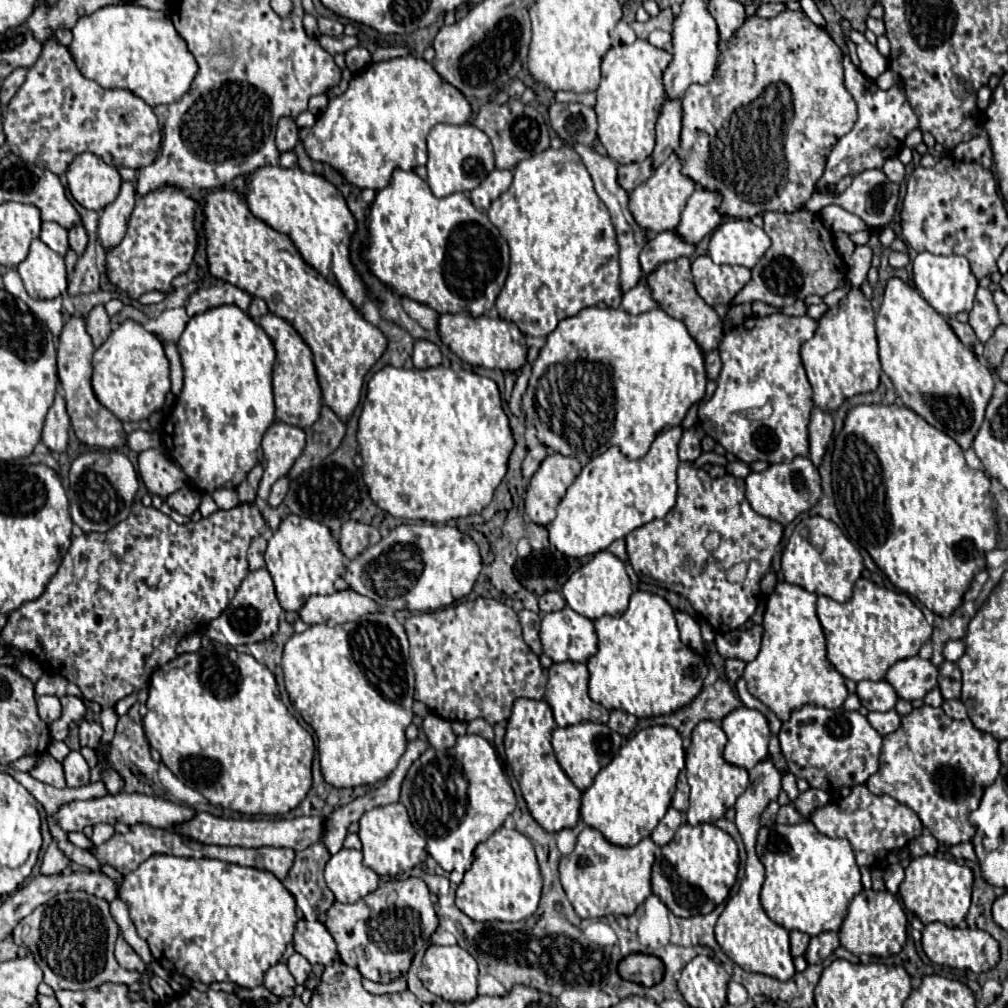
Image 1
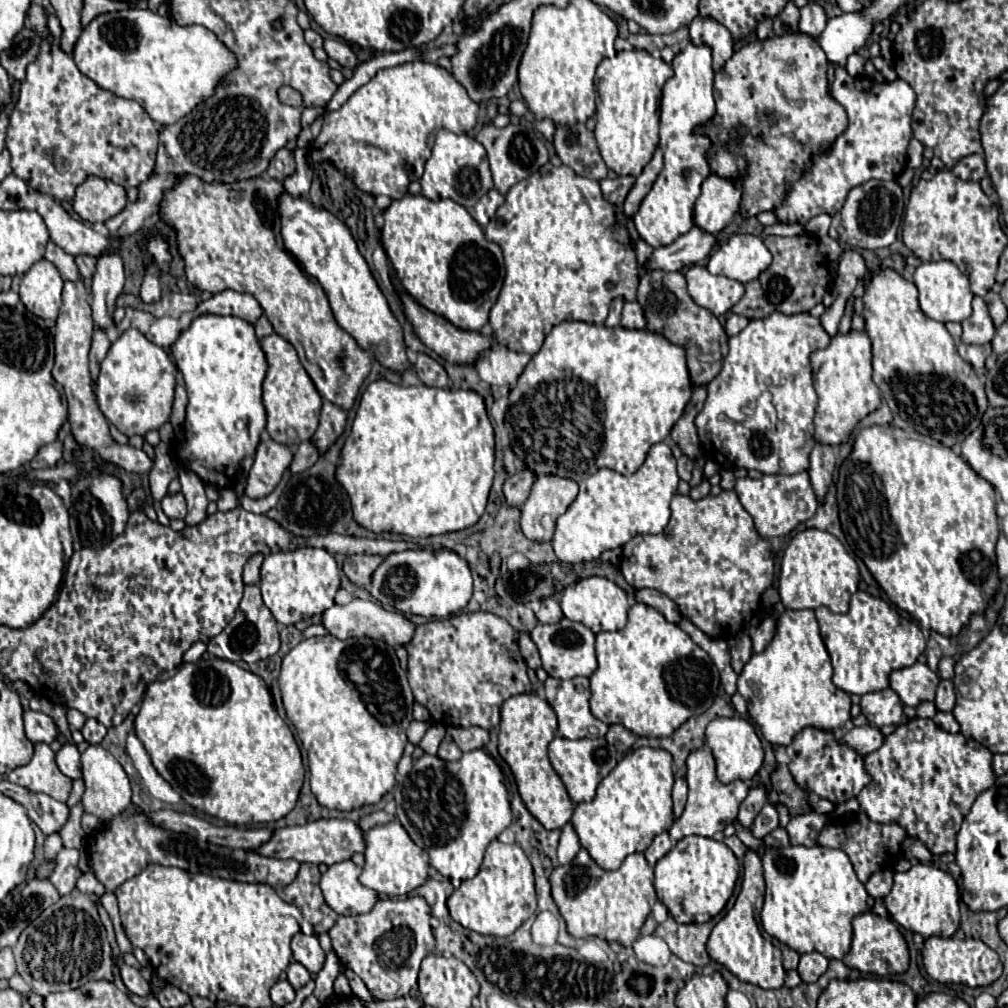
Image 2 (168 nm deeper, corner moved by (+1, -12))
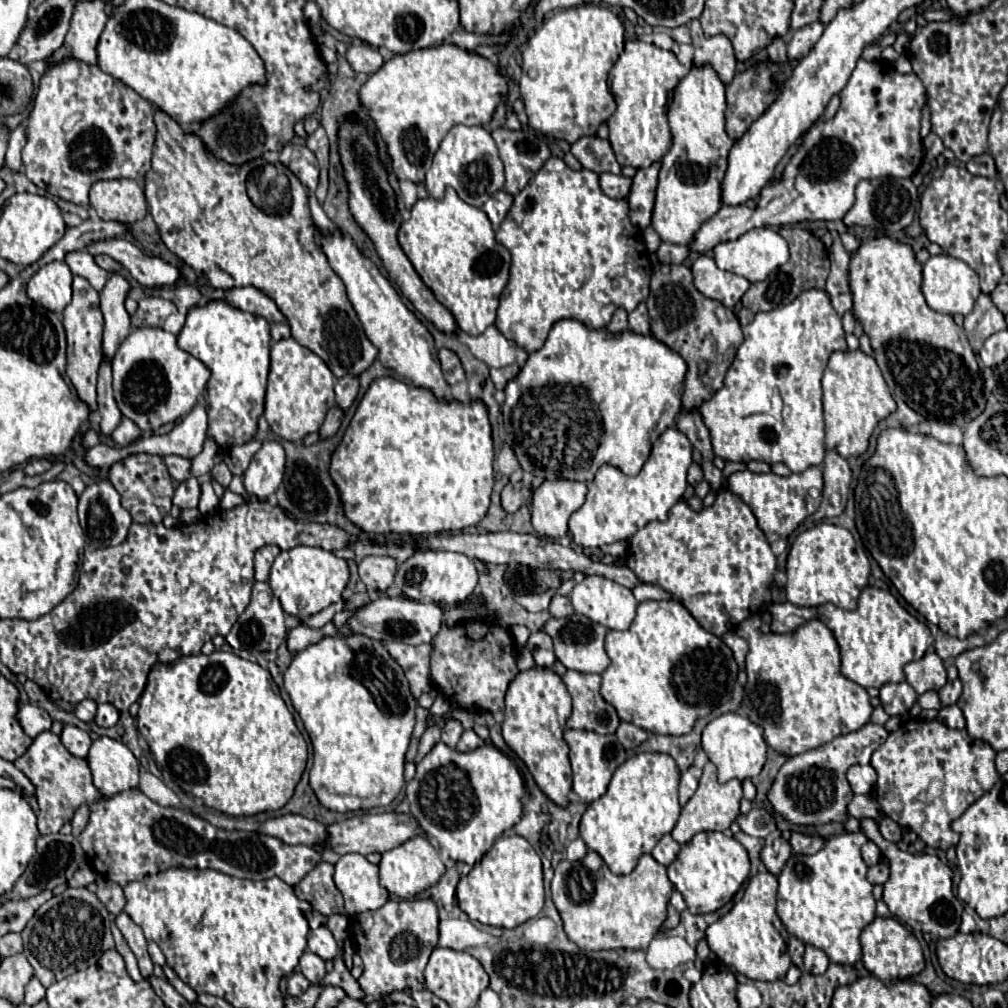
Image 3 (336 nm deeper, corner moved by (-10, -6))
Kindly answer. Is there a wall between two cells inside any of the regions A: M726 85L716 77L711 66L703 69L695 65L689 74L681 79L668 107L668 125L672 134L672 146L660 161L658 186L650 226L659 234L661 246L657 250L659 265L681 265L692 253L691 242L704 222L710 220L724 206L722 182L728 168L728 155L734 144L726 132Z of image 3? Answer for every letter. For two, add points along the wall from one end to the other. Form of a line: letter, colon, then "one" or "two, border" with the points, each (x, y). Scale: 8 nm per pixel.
A: two, border (661, 241), (675, 244), (689, 245)

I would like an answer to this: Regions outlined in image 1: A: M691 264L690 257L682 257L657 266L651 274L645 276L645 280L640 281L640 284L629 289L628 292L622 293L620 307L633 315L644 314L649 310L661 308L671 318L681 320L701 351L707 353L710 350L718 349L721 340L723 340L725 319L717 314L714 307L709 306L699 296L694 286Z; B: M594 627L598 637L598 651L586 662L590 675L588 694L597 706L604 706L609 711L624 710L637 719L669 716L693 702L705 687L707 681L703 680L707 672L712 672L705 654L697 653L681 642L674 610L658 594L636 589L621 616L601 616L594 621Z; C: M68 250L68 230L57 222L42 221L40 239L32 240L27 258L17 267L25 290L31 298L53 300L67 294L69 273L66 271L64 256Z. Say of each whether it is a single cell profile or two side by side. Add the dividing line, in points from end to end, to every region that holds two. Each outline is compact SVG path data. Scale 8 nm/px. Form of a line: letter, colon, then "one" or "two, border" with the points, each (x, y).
A: two, border (645, 280), (644, 282), (651, 292), (651, 297), (658, 307)
B: one
C: two, border (39, 239), (51, 248), (63, 257)

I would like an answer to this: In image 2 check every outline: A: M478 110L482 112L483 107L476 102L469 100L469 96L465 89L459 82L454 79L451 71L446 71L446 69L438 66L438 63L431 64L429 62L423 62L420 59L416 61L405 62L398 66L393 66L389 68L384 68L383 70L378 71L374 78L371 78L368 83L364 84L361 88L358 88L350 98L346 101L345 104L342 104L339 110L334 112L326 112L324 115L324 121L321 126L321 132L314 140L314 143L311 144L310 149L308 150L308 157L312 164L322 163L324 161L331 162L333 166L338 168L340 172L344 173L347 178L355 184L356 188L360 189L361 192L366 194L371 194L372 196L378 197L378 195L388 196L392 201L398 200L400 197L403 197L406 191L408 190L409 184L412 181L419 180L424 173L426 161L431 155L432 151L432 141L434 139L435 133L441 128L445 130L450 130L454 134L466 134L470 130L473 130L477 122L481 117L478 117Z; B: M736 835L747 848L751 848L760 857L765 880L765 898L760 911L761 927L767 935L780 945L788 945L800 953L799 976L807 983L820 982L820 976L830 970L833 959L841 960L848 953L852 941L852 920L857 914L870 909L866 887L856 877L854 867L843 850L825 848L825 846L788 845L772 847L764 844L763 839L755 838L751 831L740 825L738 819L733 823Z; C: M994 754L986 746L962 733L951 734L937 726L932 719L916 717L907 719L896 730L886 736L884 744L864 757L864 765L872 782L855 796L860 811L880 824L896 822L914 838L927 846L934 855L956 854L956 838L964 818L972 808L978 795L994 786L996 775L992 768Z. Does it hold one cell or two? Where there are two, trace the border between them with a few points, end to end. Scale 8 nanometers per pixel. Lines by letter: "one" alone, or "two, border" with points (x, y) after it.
A: one
B: two, border (801, 955), (809, 951), (819, 951), (830, 961)
C: one

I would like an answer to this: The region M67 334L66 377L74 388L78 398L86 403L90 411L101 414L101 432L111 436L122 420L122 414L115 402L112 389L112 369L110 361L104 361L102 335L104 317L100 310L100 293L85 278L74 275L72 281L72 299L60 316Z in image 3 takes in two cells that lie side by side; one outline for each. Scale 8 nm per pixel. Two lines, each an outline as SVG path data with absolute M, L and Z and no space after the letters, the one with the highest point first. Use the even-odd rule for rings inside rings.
M74 275L72 281L72 299L60 316L67 334L66 377L74 388L78 398L86 403L90 411L96 411L96 385L99 367L104 359L102 335L104 317L100 310L100 293L85 278Z
M102 361L96 385L96 412L101 414L101 432L105 436L111 436L122 420L122 414L115 402L112 389L112 369L110 361Z

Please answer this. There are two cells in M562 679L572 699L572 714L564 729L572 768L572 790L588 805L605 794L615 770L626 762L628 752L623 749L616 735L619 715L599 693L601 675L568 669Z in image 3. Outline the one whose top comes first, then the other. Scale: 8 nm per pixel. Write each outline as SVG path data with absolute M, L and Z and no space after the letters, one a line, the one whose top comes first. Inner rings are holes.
M568 669L562 679L572 699L572 714L565 723L566 729L616 735L620 718L599 693L601 675Z
M564 729L564 739L569 747L572 790L585 805L591 804L605 794L615 770L626 762L628 752L623 749L617 735L603 736L587 730Z

